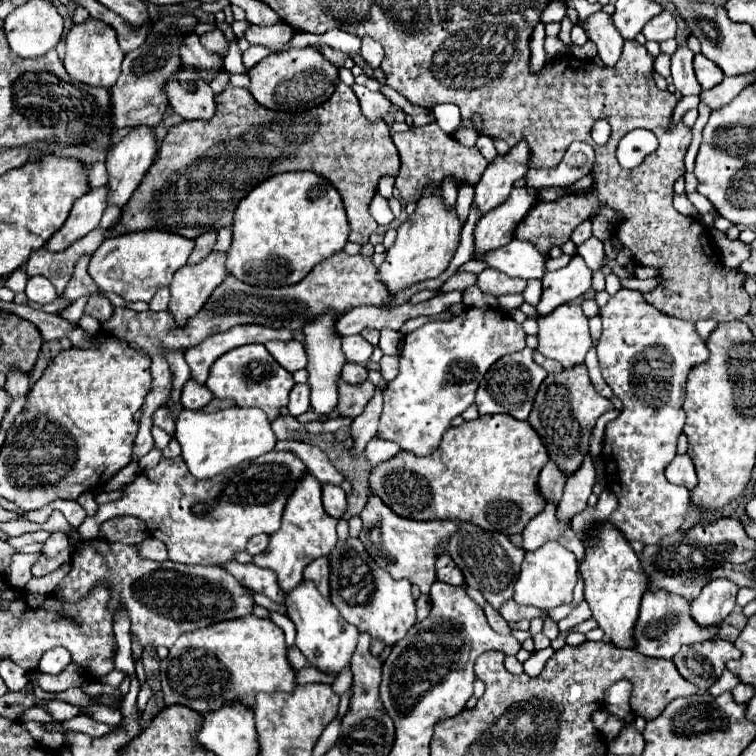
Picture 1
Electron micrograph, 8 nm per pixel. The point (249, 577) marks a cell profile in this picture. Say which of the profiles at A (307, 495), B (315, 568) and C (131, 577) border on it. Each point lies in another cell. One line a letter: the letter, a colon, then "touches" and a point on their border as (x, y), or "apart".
A: touches (274, 571)
B: apart
C: touches (238, 580)

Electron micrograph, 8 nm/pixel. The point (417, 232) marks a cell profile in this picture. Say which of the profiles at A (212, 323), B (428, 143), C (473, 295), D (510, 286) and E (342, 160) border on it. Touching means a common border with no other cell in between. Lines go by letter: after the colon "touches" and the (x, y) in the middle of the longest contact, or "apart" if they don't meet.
A: touches (381, 284)
B: touches (424, 190)
C: apart
D: apart
E: apart

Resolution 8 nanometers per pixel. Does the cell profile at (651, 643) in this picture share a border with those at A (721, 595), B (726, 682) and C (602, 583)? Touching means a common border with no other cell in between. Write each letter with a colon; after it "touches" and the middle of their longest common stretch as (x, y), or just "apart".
A: touches (696, 621)
B: apart
C: touches (636, 619)

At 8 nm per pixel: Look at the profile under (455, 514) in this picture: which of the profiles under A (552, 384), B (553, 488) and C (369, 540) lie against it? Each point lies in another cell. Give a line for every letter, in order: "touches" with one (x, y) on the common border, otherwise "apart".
A: touches (540, 439)
B: touches (536, 483)
C: touches (407, 517)

